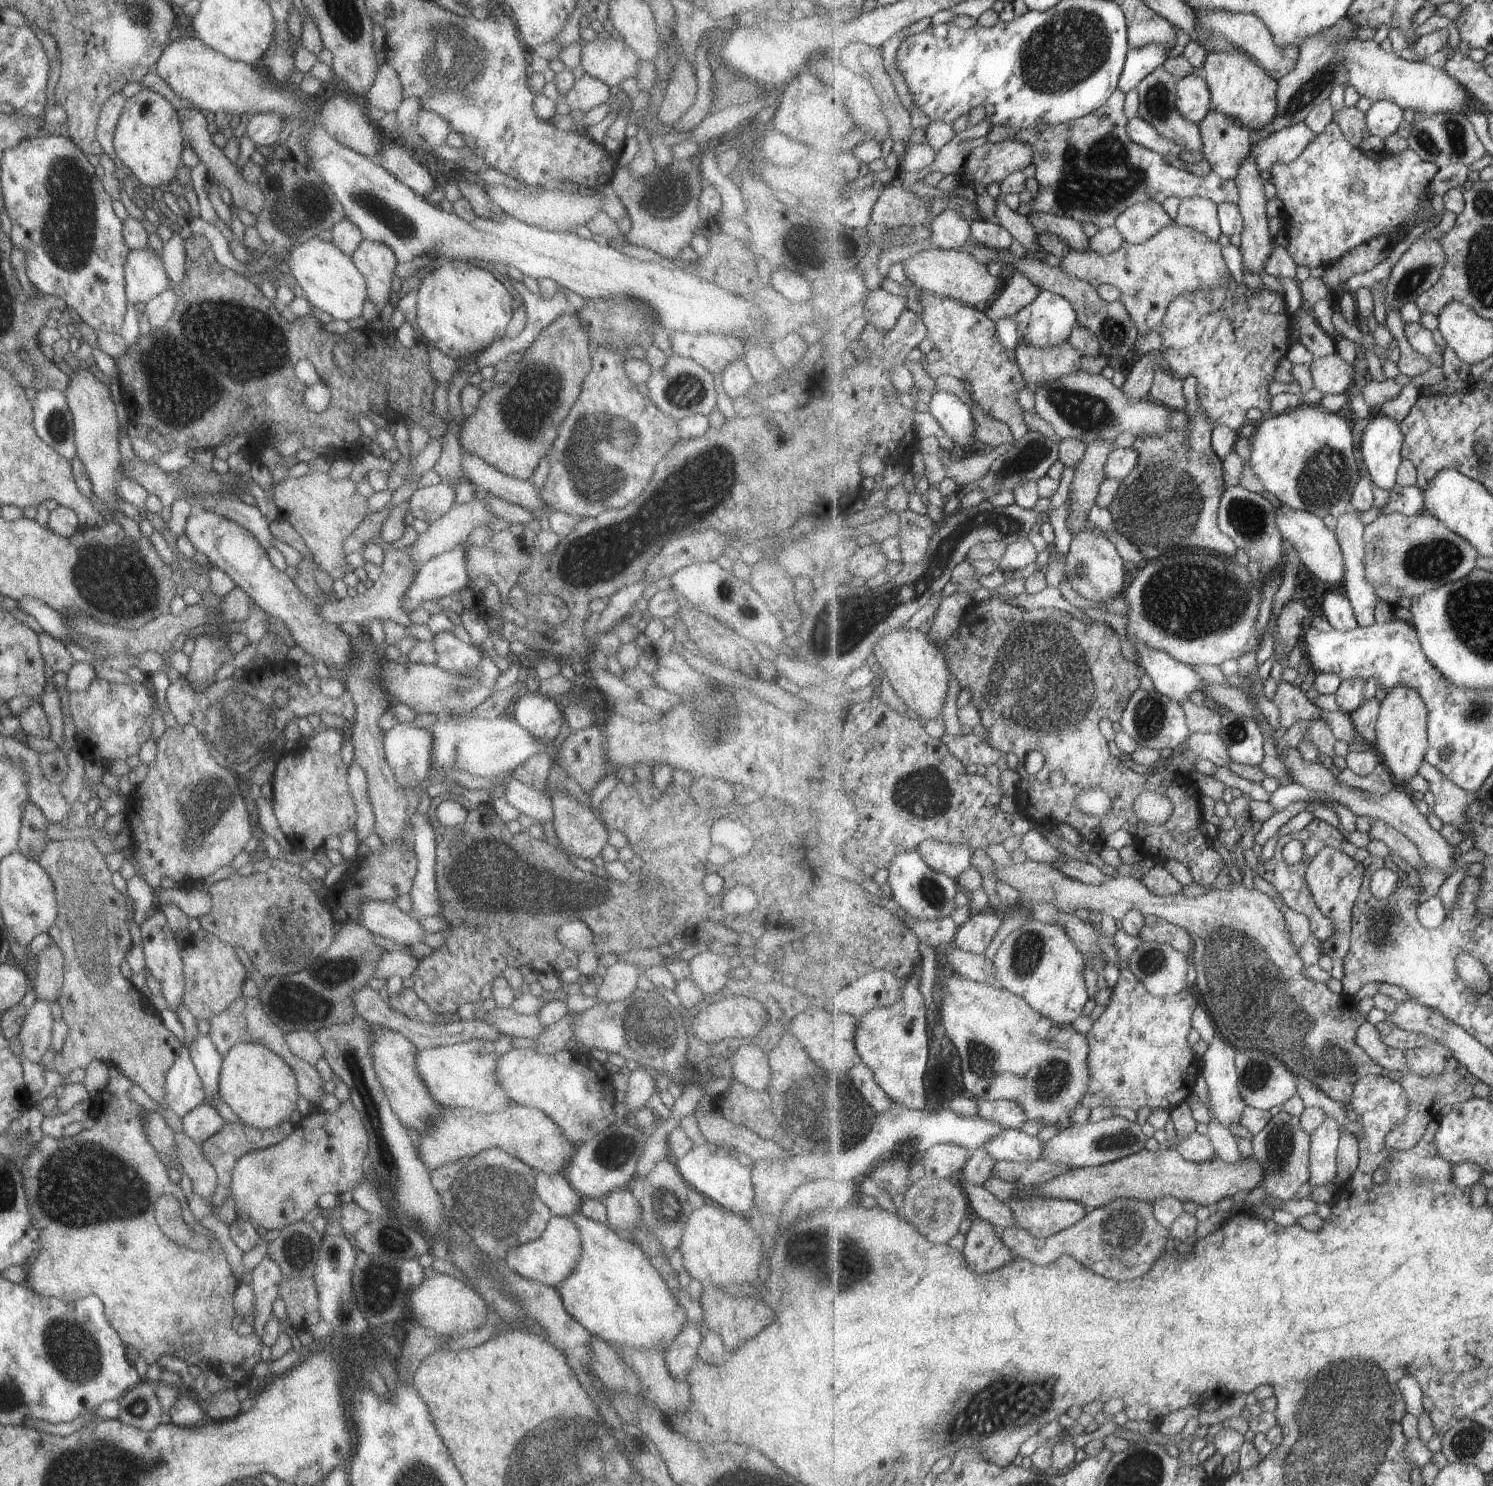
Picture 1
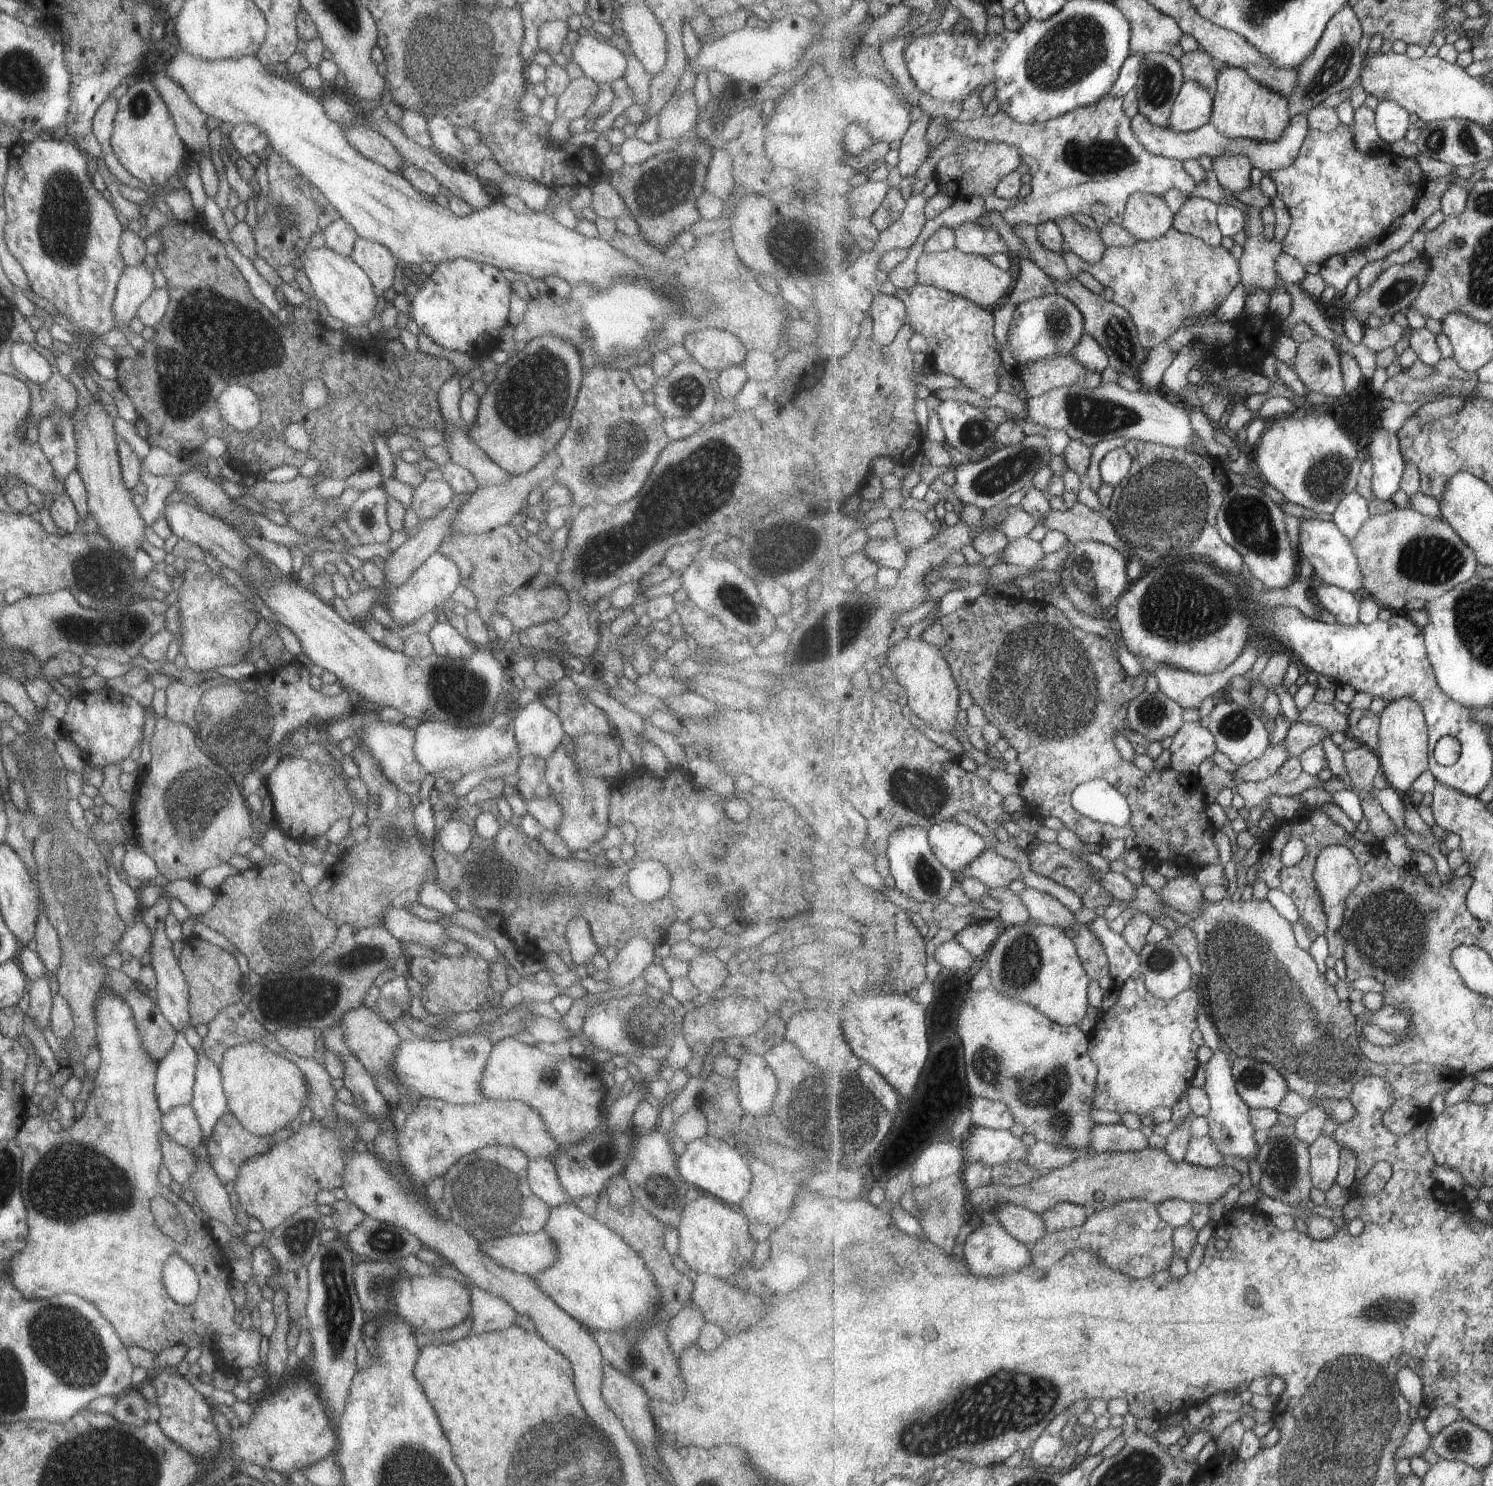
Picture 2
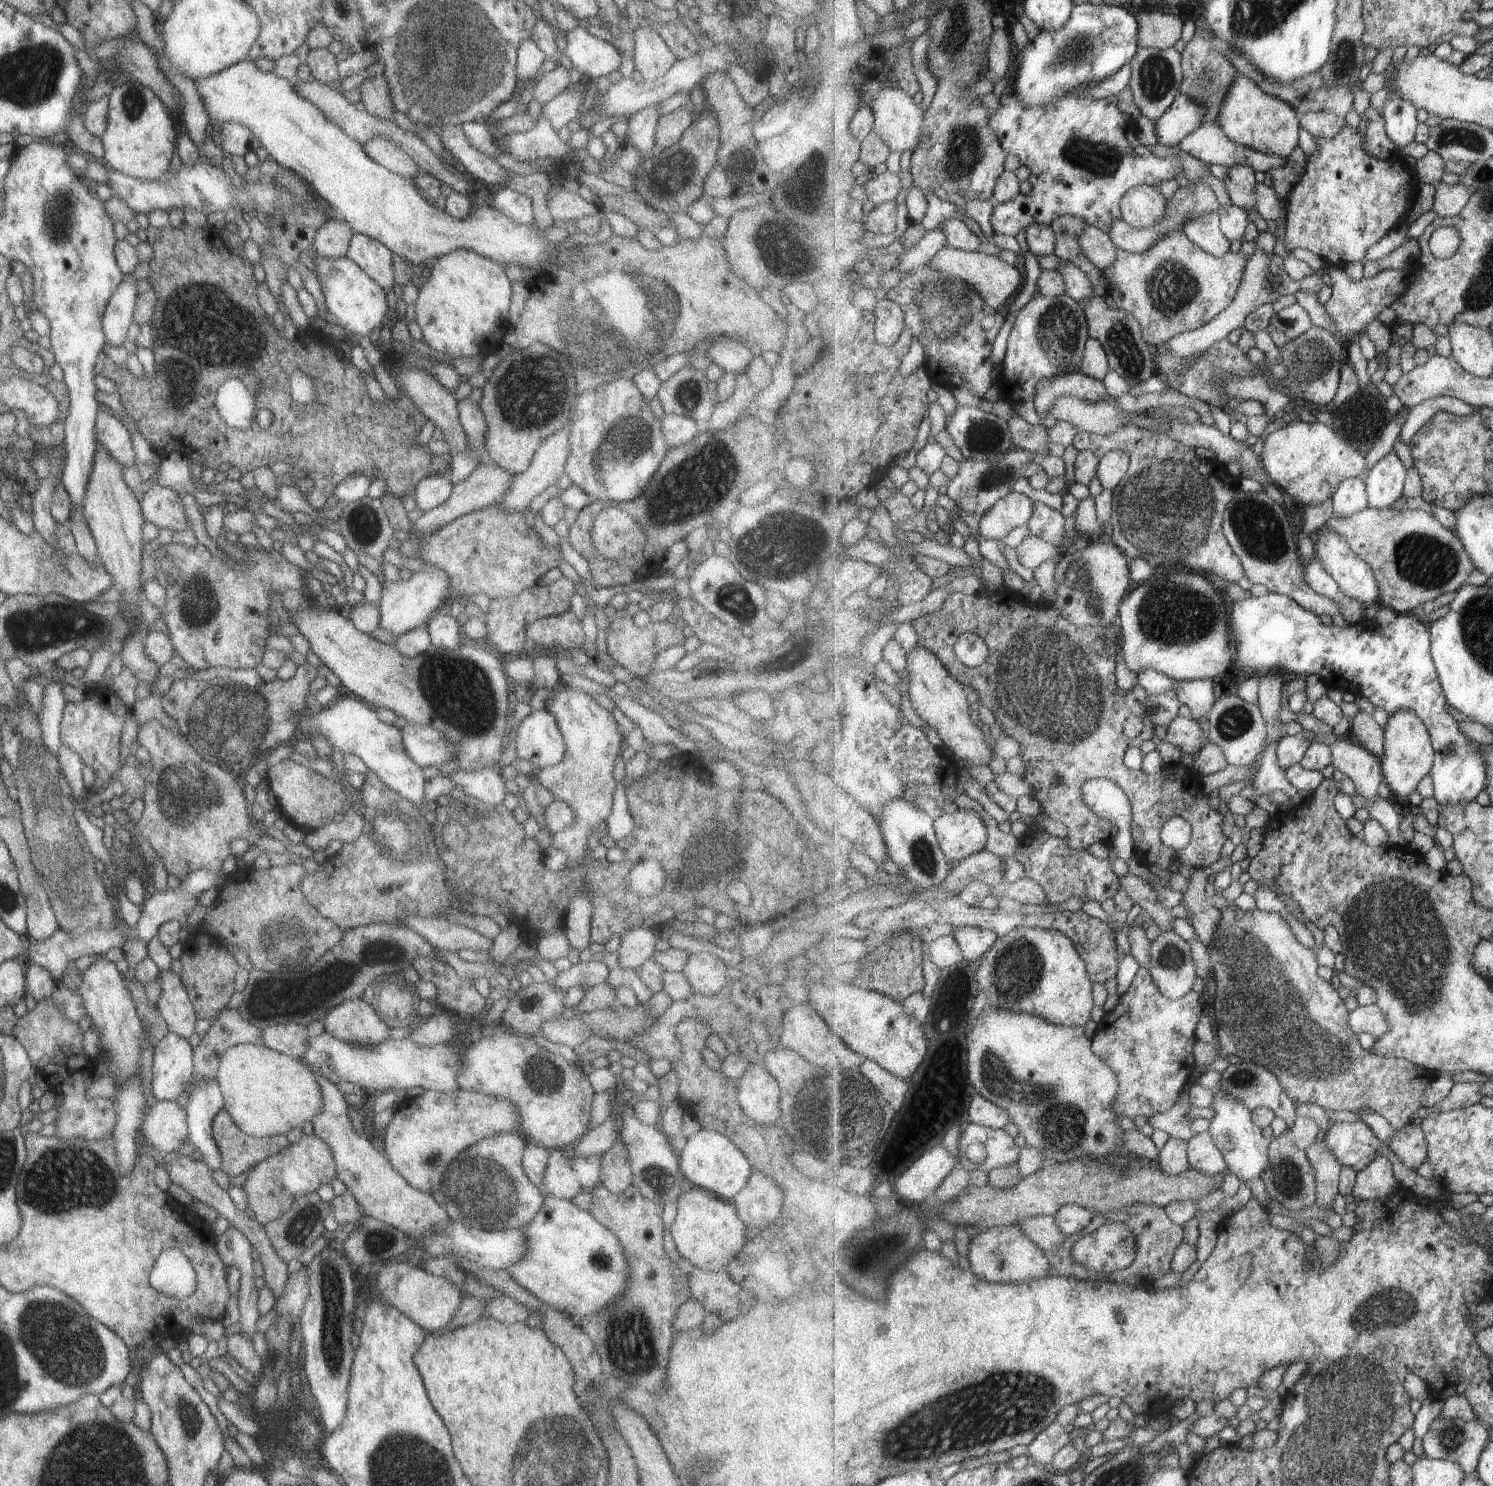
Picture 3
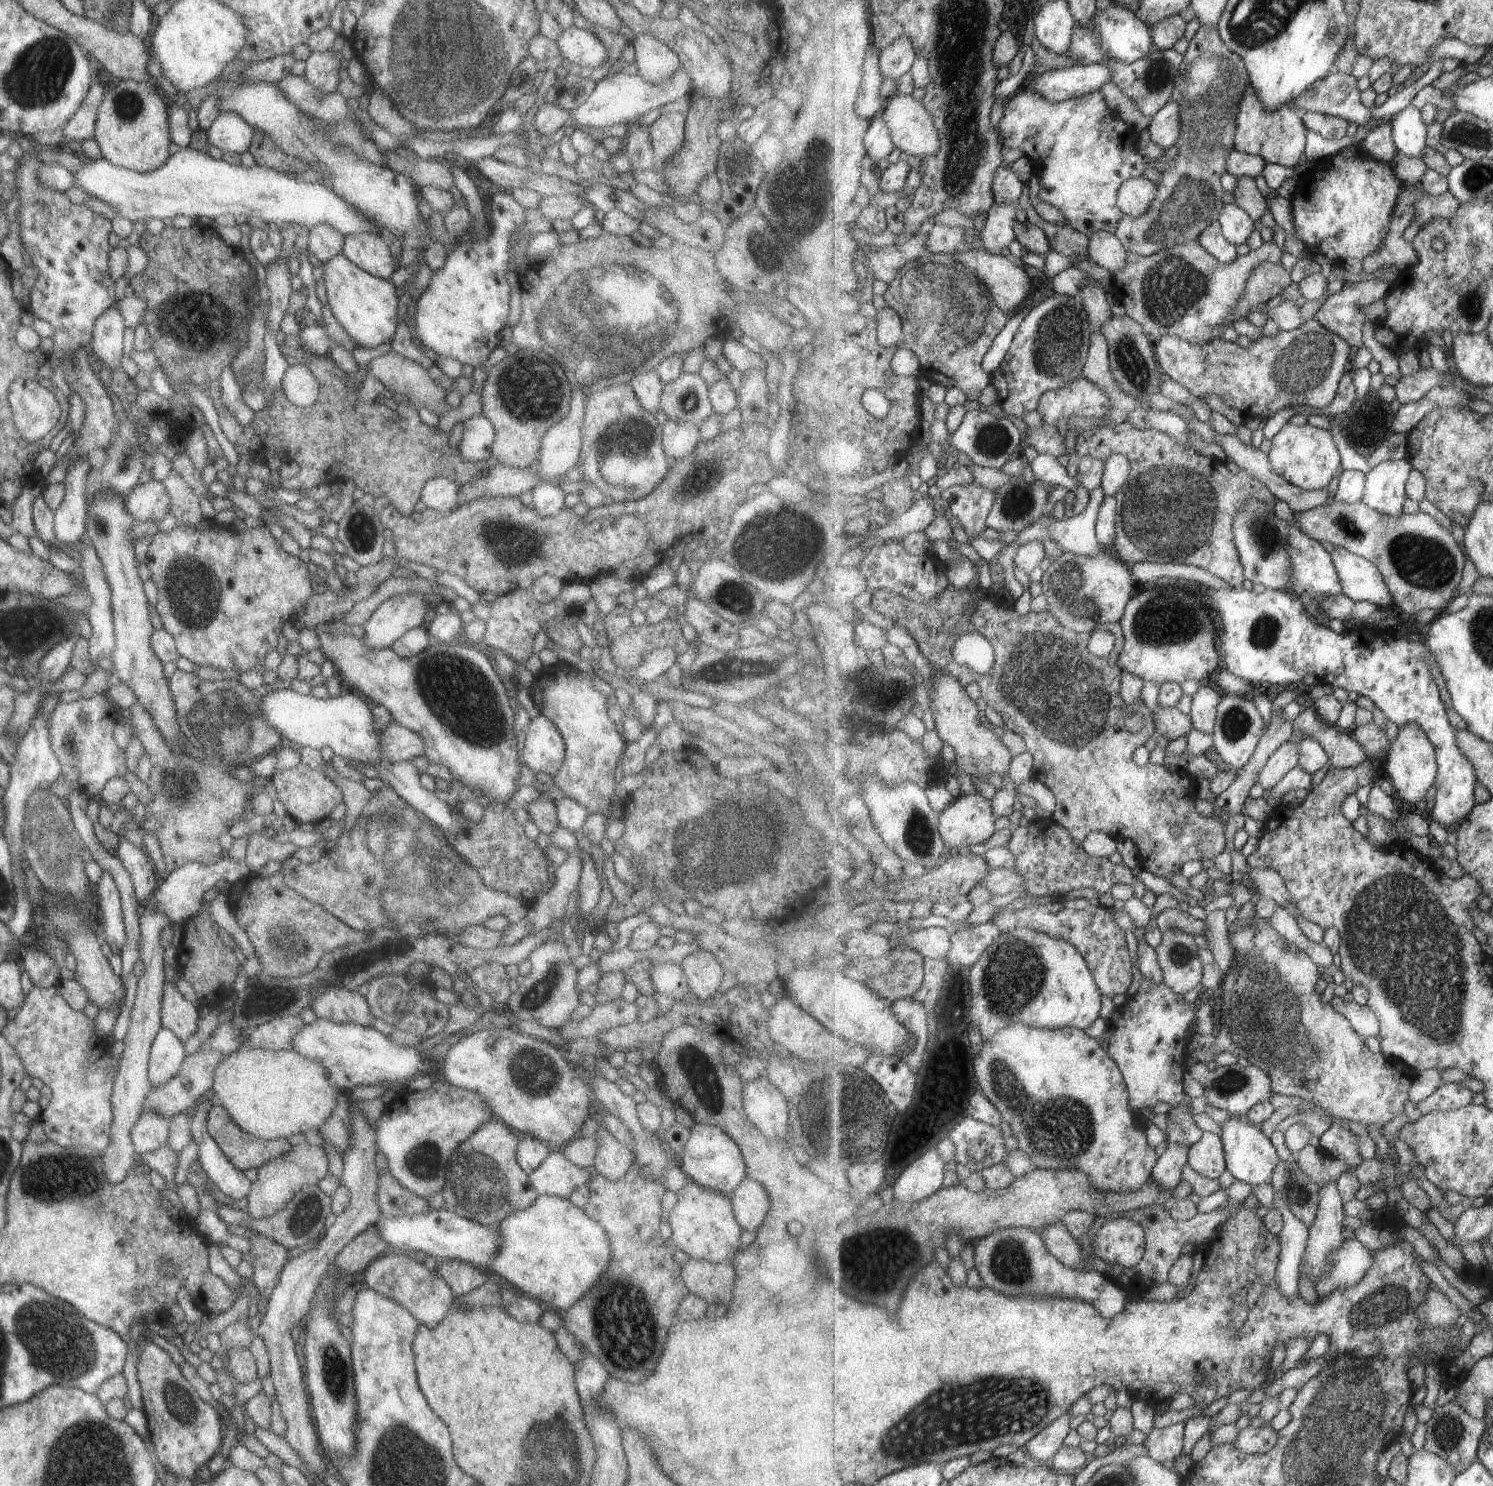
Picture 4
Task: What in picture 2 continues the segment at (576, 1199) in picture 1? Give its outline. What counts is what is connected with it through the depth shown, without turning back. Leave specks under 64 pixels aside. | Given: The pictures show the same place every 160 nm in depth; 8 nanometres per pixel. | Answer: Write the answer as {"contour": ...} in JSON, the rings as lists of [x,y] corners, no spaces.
{"contour":[[[537,1157],[528,1161],[525,1174],[530,1191],[550,1209],[562,1204],[573,1204],[574,1200],[559,1184],[549,1159]]]}

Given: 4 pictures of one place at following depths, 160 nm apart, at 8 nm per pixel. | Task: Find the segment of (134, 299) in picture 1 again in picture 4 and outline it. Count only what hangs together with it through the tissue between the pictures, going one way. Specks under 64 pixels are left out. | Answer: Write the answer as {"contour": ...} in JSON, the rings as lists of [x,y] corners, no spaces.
{"contour":[[[115,305],[106,308],[92,324],[92,333],[90,338],[90,350],[99,360],[100,364],[110,369],[120,368],[119,359],[121,358],[121,337],[125,330],[120,312]]]}

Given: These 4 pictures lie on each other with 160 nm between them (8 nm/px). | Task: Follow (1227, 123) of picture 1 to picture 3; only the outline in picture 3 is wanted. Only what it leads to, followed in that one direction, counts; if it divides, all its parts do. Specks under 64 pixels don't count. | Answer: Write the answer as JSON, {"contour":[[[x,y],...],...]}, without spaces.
{"contour":[[[1243,165],[1227,168],[1223,182],[1231,197],[1231,204],[1243,207],[1245,210],[1255,209],[1258,203],[1255,192],[1258,182],[1255,180],[1255,172],[1253,168]]]}

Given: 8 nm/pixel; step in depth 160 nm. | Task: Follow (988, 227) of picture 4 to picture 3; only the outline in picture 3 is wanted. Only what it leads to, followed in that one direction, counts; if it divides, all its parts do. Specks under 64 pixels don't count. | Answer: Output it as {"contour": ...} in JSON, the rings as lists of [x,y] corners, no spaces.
{"contour":[[[1002,95],[1000,98],[1000,105],[998,109],[990,114],[989,126],[998,134],[999,140],[1005,147],[1007,152],[1012,153],[1020,159],[1021,164],[1030,169],[1030,177],[1028,181],[1032,184],[1031,192],[1027,194],[1020,194],[1013,200],[1006,203],[998,203],[992,216],[992,225],[995,233],[1001,233],[1004,235],[1017,236],[1021,230],[1026,230],[1032,224],[1041,223],[1051,225],[1053,221],[1057,220],[1063,215],[1075,215],[1083,217],[1086,223],[1091,226],[1098,226],[1103,232],[1108,233],[1111,227],[1122,218],[1122,198],[1130,192],[1131,189],[1141,185],[1153,185],[1159,187],[1166,181],[1177,178],[1181,172],[1183,172],[1183,161],[1177,155],[1170,155],[1167,157],[1159,157],[1153,154],[1151,147],[1145,146],[1142,143],[1142,139],[1137,138],[1137,126],[1131,124],[1131,119],[1123,114],[1117,106],[1117,97],[1107,97],[1104,99],[1095,98],[1093,95],[1071,95],[1063,97],[1059,101],[1053,101],[1046,105],[1039,105],[1036,107],[1026,107],[1015,95],[1009,96]]]}

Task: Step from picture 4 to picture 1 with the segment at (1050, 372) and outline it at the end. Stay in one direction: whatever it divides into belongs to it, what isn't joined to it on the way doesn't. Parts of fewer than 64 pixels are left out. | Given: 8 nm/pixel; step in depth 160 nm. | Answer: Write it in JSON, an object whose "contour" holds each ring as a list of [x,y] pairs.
{"contour":[[[1046,290],[1039,293],[1033,304],[1020,310],[1016,320],[1023,340],[1043,348],[1067,341],[1073,329],[1081,325],[1071,302]]]}

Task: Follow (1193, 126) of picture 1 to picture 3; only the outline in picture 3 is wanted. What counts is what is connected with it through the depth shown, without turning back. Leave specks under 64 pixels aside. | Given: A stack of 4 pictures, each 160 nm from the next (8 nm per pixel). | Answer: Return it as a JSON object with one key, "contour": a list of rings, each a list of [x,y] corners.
{"contour":[[[1153,47],[1139,49],[1133,62],[1133,80],[1131,90],[1135,94],[1135,102],[1139,106],[1141,114],[1157,122],[1170,107],[1171,102],[1179,92],[1179,86],[1183,82],[1182,53],[1171,47],[1161,50]]]}

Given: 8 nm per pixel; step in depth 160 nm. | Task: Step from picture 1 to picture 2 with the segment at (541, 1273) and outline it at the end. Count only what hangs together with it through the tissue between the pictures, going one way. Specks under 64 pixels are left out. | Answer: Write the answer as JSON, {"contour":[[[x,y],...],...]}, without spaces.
{"contour":[[[543,1229],[481,1240],[479,1246],[499,1266],[530,1277],[553,1265],[556,1259],[554,1242]]]}

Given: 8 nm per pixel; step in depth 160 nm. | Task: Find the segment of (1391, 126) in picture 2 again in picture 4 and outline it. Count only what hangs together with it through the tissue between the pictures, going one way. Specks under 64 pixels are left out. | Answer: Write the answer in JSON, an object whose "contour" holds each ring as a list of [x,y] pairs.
{"contour":[[[1411,104],[1398,112],[1392,118],[1391,124],[1398,150],[1412,157],[1422,158],[1427,147],[1428,125],[1423,118],[1422,109]]]}

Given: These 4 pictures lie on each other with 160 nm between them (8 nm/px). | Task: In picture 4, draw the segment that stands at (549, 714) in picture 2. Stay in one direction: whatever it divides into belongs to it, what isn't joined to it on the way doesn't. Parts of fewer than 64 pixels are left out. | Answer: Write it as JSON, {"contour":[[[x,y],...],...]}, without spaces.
{"contour":[[[539,713],[530,719],[524,733],[518,762],[523,762],[534,773],[555,774],[564,759],[564,744],[559,731]]]}

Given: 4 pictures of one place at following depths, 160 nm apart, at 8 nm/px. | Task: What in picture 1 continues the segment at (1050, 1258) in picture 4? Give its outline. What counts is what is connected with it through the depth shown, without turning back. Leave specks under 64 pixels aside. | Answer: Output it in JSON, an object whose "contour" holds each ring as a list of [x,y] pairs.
{"contour":[[[977,1219],[971,1224],[962,1250],[971,1270],[979,1274],[988,1273],[1002,1268],[1016,1258],[999,1232],[986,1220]]]}

